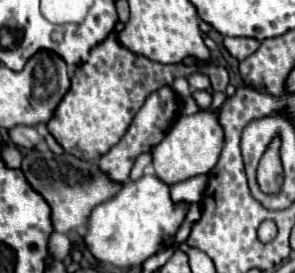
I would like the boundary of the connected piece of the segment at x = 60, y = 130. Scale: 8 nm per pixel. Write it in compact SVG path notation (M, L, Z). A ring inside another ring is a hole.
M110 34L104 42L94 46L90 50L90 54L82 60L82 64L76 68L74 78L72 78L72 86L70 86L68 94L62 98L60 106L54 110L54 114L48 120L46 128L66 152L74 154L76 158L98 160L102 154L106 154L124 136L126 128L130 126L134 114L144 104L148 94L152 94L159 87L171 85L178 76L190 76L190 74L196 74L196 72L206 74L210 78L210 84L212 84L214 90L220 90L220 92L226 90L228 72L226 72L224 66L214 66L214 64L188 64L188 66L186 64L158 64L158 62L152 62L152 60L148 60L144 56L132 54L130 50L126 50L124 46L118 44L116 34Z

